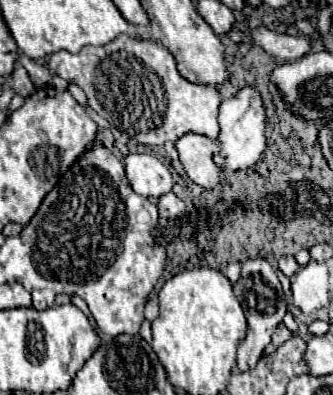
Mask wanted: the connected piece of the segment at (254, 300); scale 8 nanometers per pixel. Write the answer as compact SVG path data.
M265 258L247 260L243 264L241 278L235 282L235 294L243 304L245 318L249 324L247 338L241 342L241 346L237 350L237 370L247 372L261 360L265 346L271 342L271 334L283 322L283 316L287 312L287 302L285 302L285 294L281 290L277 272L271 268L271 264Z

